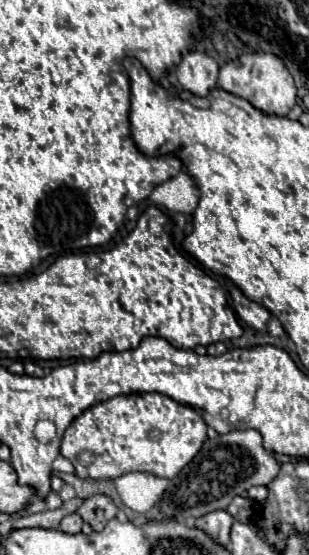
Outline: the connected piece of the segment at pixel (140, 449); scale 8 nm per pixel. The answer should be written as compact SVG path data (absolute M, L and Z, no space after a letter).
M136 393L136 395L120 395L86 409L66 429L60 453L74 465L76 475L82 479L86 477L114 479L130 471L144 471L164 479L172 479L194 459L204 441L206 441L206 423L200 411L188 405L180 405L174 399L160 393Z

